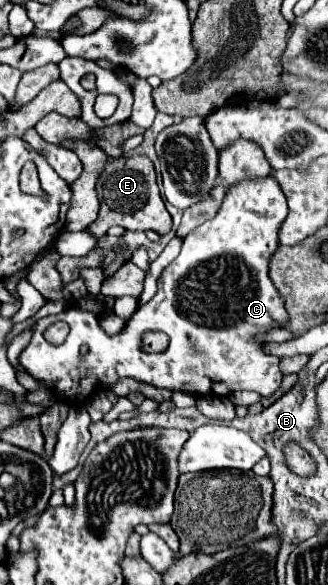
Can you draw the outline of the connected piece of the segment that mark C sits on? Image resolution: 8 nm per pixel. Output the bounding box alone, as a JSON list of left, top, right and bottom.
[20,172,288,402]

